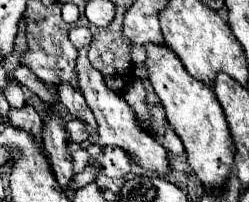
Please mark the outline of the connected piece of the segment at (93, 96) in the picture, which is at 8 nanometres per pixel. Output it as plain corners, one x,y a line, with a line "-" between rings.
72,28
68,38
78,50
74,70
76,70
76,78
78,78
78,84
80,84
80,92
86,98
86,102
88,102
88,106
94,112
96,122
98,122
98,136
100,136
98,144
100,146
120,146
128,154
132,154
144,170
150,170
150,172
156,172
156,174
168,174
168,158
166,158
164,146
152,136
152,132
148,132
144,126
140,126
134,110
126,104
126,100
122,96
118,96
116,92
112,92
106,86
104,76
90,64
90,60
88,60
88,44
90,44
90,38
92,38
90,30
88,28

